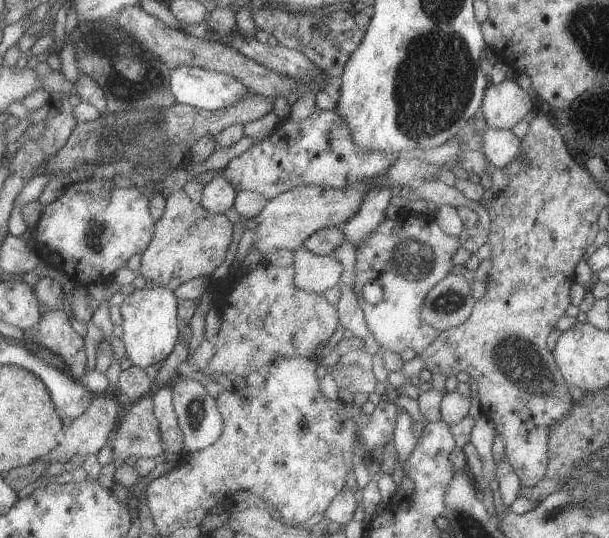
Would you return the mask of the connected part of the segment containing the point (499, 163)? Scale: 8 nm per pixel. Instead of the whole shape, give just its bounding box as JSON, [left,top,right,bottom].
[481,128,520,169]

